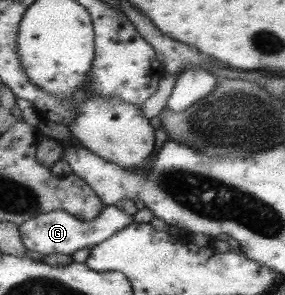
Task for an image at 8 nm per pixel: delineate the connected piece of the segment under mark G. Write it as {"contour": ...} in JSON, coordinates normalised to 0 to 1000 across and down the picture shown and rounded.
{"contour":[[[365,692],[340,736],[319,746],[277,742],[235,715],[189,712],[175,722],[137,729],[70,766],[70,790],[98,847],[116,847],[144,864],[239,861],[267,847],[312,841],[372,817],[414,780],[439,773],[463,749],[463,732],[439,715],[414,712],[404,695]]]}

